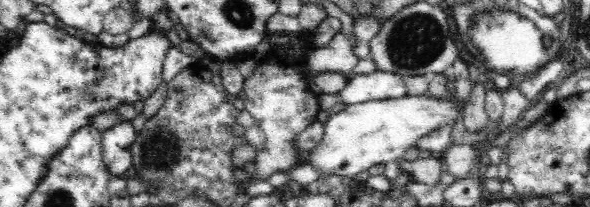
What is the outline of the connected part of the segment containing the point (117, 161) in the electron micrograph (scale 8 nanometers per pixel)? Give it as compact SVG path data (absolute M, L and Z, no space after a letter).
M127 119L102 132L102 157L111 175L129 175L132 167L132 152L129 149L135 137L136 132L131 121Z

